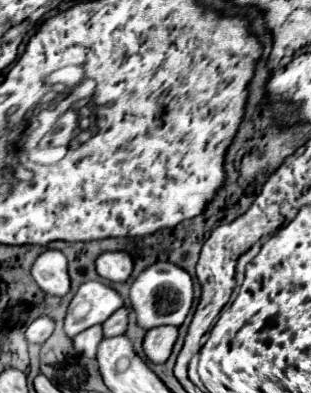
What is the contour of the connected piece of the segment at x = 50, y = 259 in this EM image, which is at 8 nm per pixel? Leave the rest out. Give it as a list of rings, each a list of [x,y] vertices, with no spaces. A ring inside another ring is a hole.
[[[58,249],[44,251],[30,269],[32,279],[46,295],[66,295],[70,289],[70,277],[66,269],[66,257]]]

